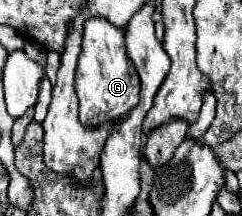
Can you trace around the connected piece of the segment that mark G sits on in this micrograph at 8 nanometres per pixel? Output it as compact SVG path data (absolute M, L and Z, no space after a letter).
M89 18L83 32L83 52L77 64L77 96L79 96L79 122L97 128L105 122L115 122L139 102L139 76L133 62L127 58L125 32L111 26L103 18Z

